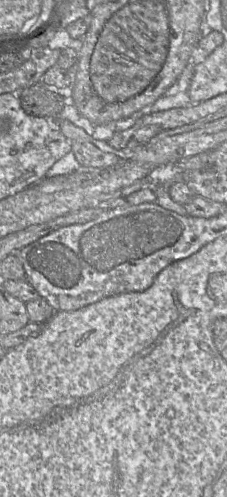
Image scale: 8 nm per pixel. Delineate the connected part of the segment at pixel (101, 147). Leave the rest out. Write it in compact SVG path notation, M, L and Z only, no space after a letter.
M56 120L58 129L69 140L72 151L82 167L108 168L133 160L141 146L115 149L106 141L97 140L68 120Z

